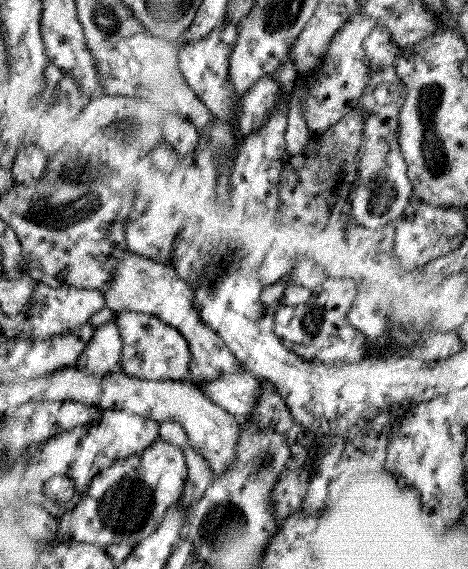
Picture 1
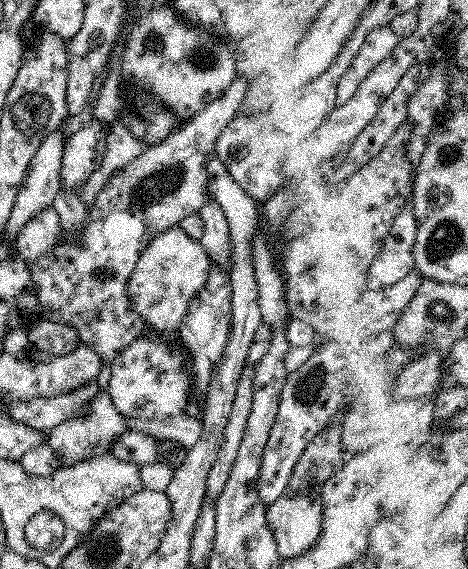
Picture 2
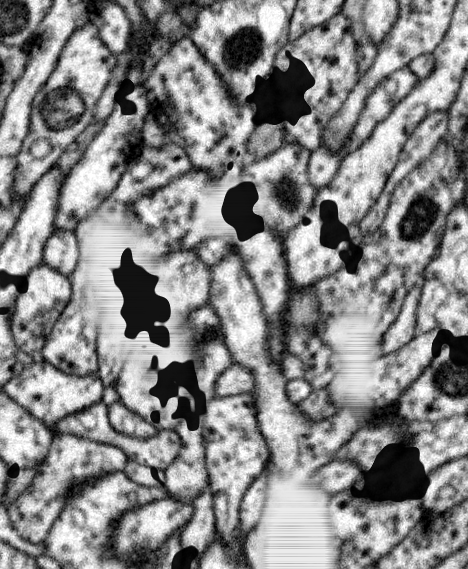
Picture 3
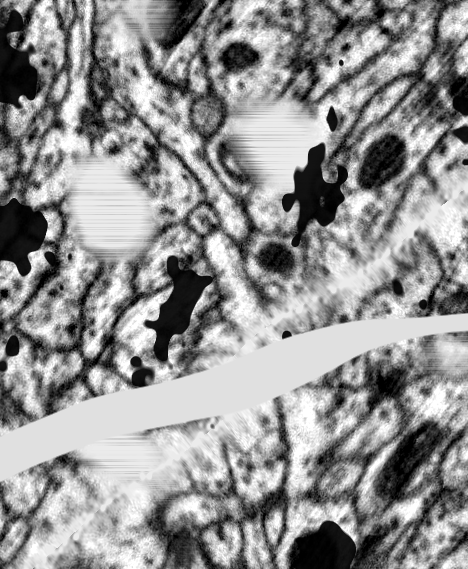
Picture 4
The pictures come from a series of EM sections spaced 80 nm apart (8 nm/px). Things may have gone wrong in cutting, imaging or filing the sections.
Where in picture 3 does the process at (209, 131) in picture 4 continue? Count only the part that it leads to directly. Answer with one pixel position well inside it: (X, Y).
(269, 136)

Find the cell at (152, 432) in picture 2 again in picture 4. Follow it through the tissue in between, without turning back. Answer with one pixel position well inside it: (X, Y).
(102, 380)

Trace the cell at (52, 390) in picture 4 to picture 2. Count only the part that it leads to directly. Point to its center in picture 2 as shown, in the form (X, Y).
(18, 379)

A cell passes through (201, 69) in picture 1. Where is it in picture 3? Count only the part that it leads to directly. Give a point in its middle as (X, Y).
(280, 188)

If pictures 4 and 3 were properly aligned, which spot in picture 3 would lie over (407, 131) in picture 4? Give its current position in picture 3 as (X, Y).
(438, 180)

